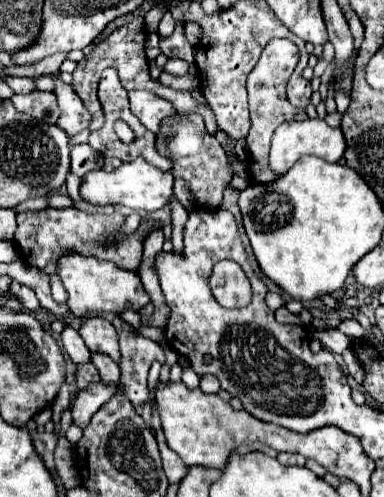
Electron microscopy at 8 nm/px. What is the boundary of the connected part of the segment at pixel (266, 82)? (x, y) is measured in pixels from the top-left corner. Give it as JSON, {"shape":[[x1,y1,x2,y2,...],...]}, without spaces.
{"shape":[[271,39,263,53,259,63,253,67,253,71,247,77,247,91,249,91,249,109,251,109,251,131,247,135,247,145,249,145,249,171,251,179,257,183,273,181,277,175,267,169,267,155,269,155,269,145,271,145,271,135,281,125,283,121,303,121,307,119,307,113,301,109,295,109,289,105,285,97,285,85,297,65,299,59,299,49,289,41,289,39]]}

